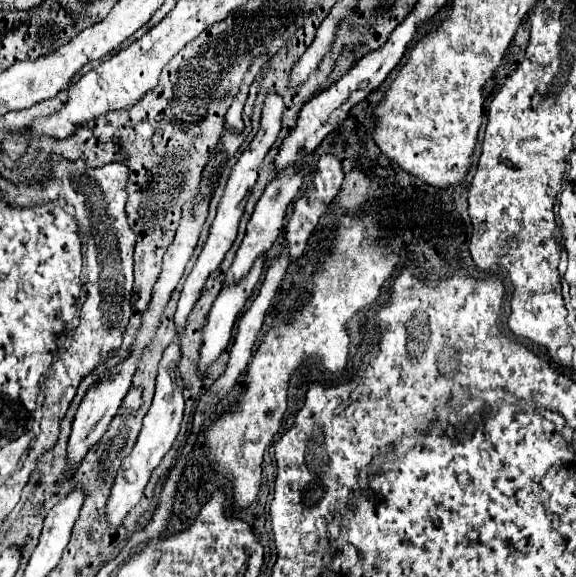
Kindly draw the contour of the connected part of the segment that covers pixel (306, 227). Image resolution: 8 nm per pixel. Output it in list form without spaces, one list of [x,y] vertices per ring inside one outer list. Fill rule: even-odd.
[[[322,154],[316,162],[316,170],[314,170],[314,178],[312,182],[306,186],[304,194],[294,202],[294,212],[292,212],[292,218],[288,220],[288,226],[286,226],[286,252],[290,258],[300,258],[304,248],[306,248],[306,242],[310,238],[310,234],[314,232],[320,216],[328,210],[330,202],[334,200],[334,196],[338,194],[340,186],[342,186],[342,180],[344,180],[344,174],[342,174],[342,168],[340,168],[340,162],[336,156],[332,154]]]

